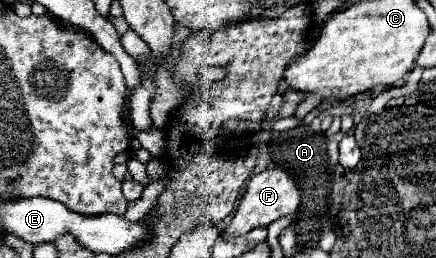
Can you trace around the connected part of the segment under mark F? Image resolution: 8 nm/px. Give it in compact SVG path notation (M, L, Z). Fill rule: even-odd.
M272 168L272 170L260 172L248 182L248 188L242 196L242 202L240 202L232 222L222 230L222 236L226 236L226 240L228 240L234 236L242 236L242 234L258 228L258 226L268 226L274 220L278 220L280 216L296 212L298 204L300 204L300 188L286 170Z

